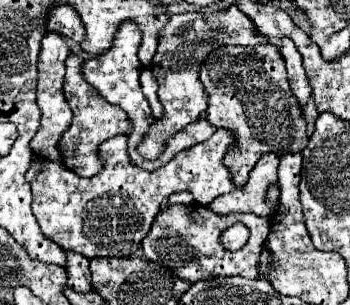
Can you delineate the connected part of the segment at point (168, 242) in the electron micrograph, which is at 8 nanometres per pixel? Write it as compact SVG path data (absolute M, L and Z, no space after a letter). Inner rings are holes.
M188 204L188 206L164 206L148 236L142 240L144 256L168 270L172 270L180 280L190 284L200 280L212 280L218 276L244 276L256 278L256 264L262 252L262 242L270 232L268 218L256 214L236 214L236 216L218 216L212 210L204 208L202 204ZM234 222L244 222L250 228L250 240L238 252L228 252L220 246L218 238L224 228L232 226Z

